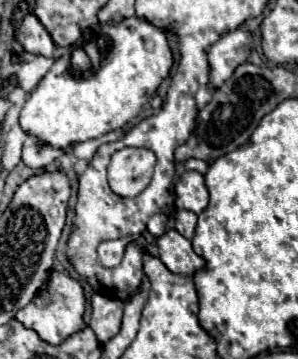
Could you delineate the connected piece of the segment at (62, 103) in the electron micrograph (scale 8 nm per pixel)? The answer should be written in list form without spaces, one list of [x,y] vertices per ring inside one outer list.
[[[130,17],[118,25],[102,27],[102,35],[110,39],[110,51],[102,59],[94,75],[74,75],[70,71],[70,51],[66,51],[52,69],[44,75],[38,87],[30,93],[20,111],[20,127],[54,149],[68,149],[70,145],[96,139],[108,131],[122,129],[130,119],[138,117],[154,91],[168,77],[174,57],[168,47],[166,33],[146,19]]]

